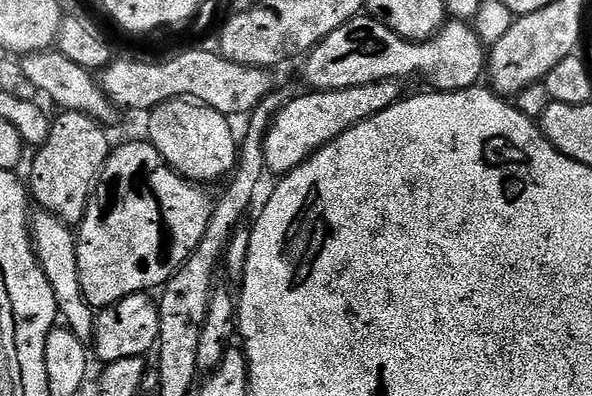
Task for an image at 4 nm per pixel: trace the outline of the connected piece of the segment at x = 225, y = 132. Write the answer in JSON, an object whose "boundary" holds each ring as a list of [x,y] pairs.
{"boundary":[[[181,98],[162,102],[152,109],[147,120],[147,139],[178,175],[201,186],[208,186],[211,180],[223,176],[231,177],[237,165],[238,136],[232,133],[233,121],[229,117],[195,100]]]}

